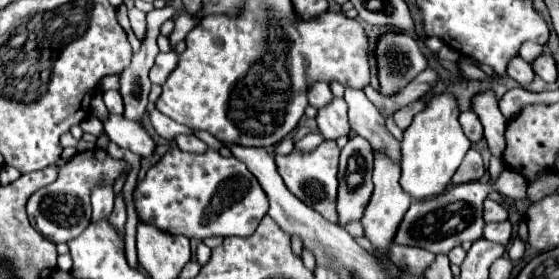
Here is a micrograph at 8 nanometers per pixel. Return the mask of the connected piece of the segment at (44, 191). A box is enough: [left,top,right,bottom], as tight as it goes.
[28,147,130,243]

